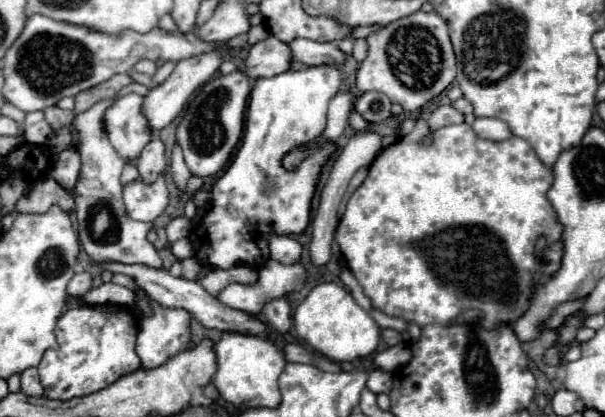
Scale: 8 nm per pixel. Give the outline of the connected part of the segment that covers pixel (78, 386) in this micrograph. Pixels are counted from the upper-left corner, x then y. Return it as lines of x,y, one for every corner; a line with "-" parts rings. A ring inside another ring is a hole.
83,305
63,313
55,327
57,349
49,349
39,363
39,377
47,399
69,401
83,397
103,387
109,387
119,377
137,371
141,361
135,353
137,321
129,307
119,305

